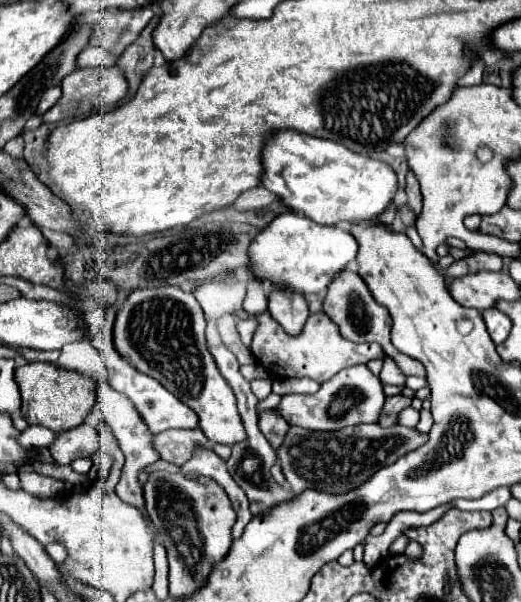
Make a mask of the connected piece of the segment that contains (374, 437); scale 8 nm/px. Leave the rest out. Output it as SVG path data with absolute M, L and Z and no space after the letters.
M356 425L344 427L340 431L306 431L302 427L290 427L282 447L278 449L282 473L290 483L292 491L300 495L304 489L316 489L322 493L348 493L364 485L378 469L394 463L408 451L418 449L428 441L428 435L420 435L414 427L380 427L372 425Z

